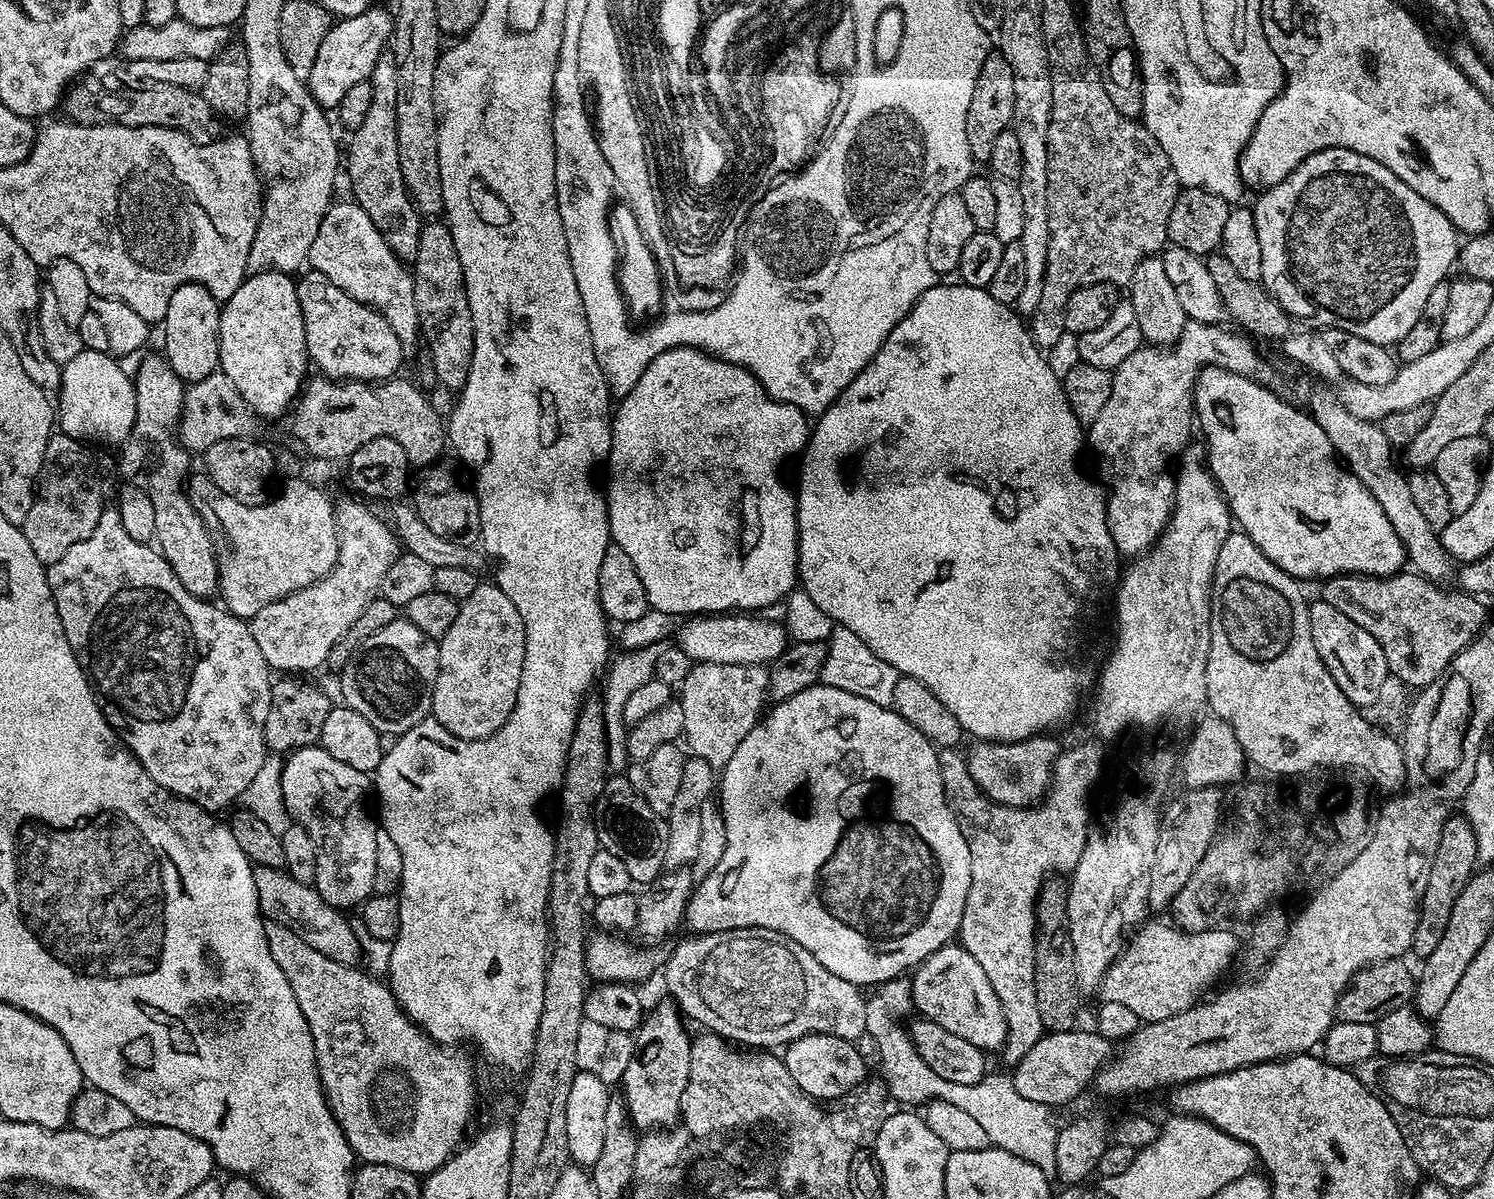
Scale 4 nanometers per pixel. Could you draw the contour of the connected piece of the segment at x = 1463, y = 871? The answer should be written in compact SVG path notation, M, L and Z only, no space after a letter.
M1463 814L1449 815L1440 831L1438 854L1434 854L1426 890L1420 897L1420 917L1418 926L1414 930L1411 955L1423 958L1434 954L1438 942L1442 942L1442 936L1446 934L1446 928L1450 926L1450 914L1454 911L1454 904L1458 902L1458 896L1462 894L1468 880L1474 875L1477 864L1476 840L1470 822Z

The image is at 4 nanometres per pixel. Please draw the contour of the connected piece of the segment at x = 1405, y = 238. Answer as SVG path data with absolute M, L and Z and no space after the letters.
M1323 148L1306 157L1282 182L1263 189L1259 193L1256 204L1251 205L1254 226L1258 230L1258 247L1262 250L1262 274L1260 280L1287 312L1289 317L1300 320L1313 320L1321 329L1337 328L1350 334L1358 334L1358 338L1366 338L1366 342L1378 342L1385 346L1395 346L1407 332L1414 327L1414 322L1422 318L1422 310L1426 298L1430 298L1430 290L1434 286L1445 283L1447 274L1458 260L1458 233L1450 218L1442 214L1422 194L1414 194L1406 182L1398 179L1384 164L1374 162L1374 158L1366 158L1349 148Z

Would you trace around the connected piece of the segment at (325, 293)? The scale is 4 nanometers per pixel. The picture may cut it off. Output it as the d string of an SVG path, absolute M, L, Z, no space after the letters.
M305 271L296 280L296 289L298 290L298 302L302 306L308 355L311 363L315 367L317 364L320 367L317 369L329 380L383 382L393 379L399 373L396 371L399 370L400 363L404 360L405 345L400 343L398 334L394 334L394 330L390 330L390 322L386 322L386 318L382 318L382 314L377 312L372 305L350 298L350 294L346 294L338 286L334 286L334 282L330 282L330 278L323 276L321 272Z

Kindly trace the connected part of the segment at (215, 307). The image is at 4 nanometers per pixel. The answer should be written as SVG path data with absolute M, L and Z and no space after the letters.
M183 284L170 298L168 309L162 321L162 327L164 327L164 352L162 352L162 356L168 361L168 365L174 370L178 379L185 382L197 382L219 369L221 311L221 305L210 294L210 290L206 290L201 284Z

